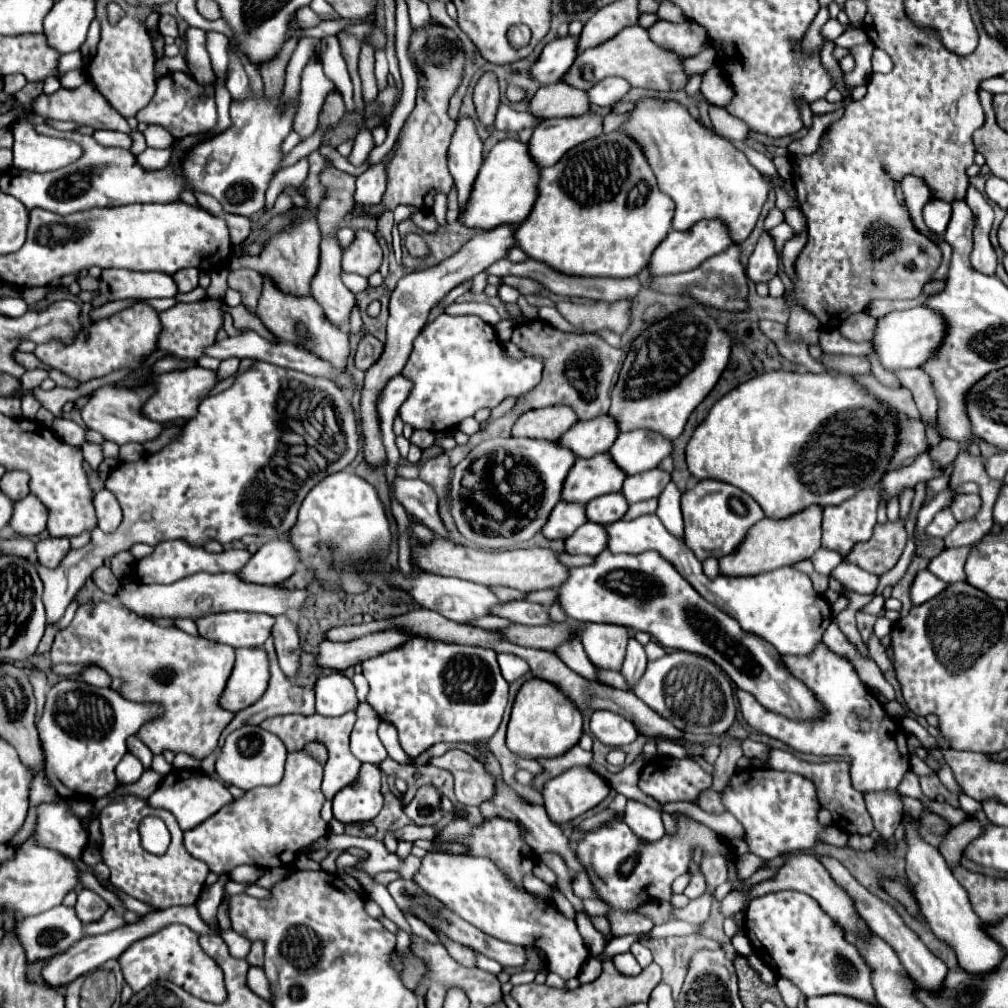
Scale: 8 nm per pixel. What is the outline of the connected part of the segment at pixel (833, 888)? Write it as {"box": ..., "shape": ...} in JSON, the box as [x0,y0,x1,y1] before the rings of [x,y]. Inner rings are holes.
{"box":[721,855,871,939],"shape":[[[795,855],[795,857],[789,857],[789,861],[779,869],[777,877],[755,885],[747,895],[729,893],[729,895],[721,901],[721,917],[723,917],[723,919],[731,919],[731,917],[743,907],[745,899],[753,899],[753,897],[759,897],[759,895],[765,895],[765,893],[773,893],[773,891],[783,891],[783,889],[803,891],[803,893],[811,895],[813,899],[817,899],[817,903],[823,907],[823,911],[829,913],[845,931],[851,931],[851,933],[859,935],[861,939],[867,939],[867,937],[871,935],[871,929],[869,929],[869,925],[861,919],[861,915],[857,913],[855,901],[851,899],[851,895],[849,895],[841,885],[835,885],[835,881],[833,881],[833,877],[827,873],[827,869],[825,869],[815,857],[809,857],[809,855]]]}

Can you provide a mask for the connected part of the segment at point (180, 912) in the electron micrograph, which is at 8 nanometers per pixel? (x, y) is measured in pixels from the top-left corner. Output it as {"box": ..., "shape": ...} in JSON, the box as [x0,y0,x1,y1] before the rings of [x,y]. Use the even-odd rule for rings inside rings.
{"box":[43,905,221,989],"shape":[[[173,905],[171,909],[163,909],[163,911],[157,909],[157,911],[151,911],[151,913],[143,915],[137,923],[127,923],[127,925],[123,925],[123,929],[113,929],[111,933],[105,933],[105,935],[85,935],[85,937],[83,937],[81,941],[77,941],[67,953],[61,953],[61,955],[53,957],[53,959],[45,965],[45,969],[43,969],[43,979],[45,979],[49,985],[53,985],[55,989],[57,989],[57,987],[63,987],[63,985],[75,981],[77,977],[81,977],[81,975],[85,975],[85,973],[89,973],[89,971],[95,971],[95,969],[97,969],[99,965],[103,965],[105,961],[117,959],[119,953],[123,953],[129,945],[133,945],[135,941],[139,941],[139,939],[143,939],[143,937],[149,937],[151,933],[163,929],[165,925],[171,925],[171,923],[183,923],[183,925],[187,925],[193,933],[197,933],[197,935],[221,933],[219,927],[209,925],[209,923],[199,915],[199,911],[197,911],[195,905]]]}

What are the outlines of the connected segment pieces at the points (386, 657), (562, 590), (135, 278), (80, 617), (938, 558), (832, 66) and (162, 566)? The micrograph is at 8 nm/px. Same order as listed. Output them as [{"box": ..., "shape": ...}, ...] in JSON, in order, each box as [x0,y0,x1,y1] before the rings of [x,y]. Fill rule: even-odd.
[{"box":[361,637,509,757],"shape":[[[415,637],[361,665],[371,687],[367,703],[383,721],[397,727],[399,743],[411,757],[441,741],[489,739],[501,725],[509,683],[501,677],[497,653],[491,649]]]},{"box":[557,549,825,721],"shape":[[[605,549],[603,553],[595,557],[591,565],[571,567],[567,581],[557,591],[559,591],[557,605],[565,611],[569,619],[575,619],[581,623],[593,623],[593,621],[595,623],[617,623],[617,625],[627,625],[635,631],[645,631],[653,635],[663,647],[681,649],[681,651],[709,657],[719,667],[723,667],[723,671],[727,671],[727,675],[735,681],[739,689],[751,693],[765,709],[773,713],[779,713],[793,721],[817,721],[819,717],[825,717],[823,705],[819,705],[819,699],[807,689],[807,685],[803,685],[797,677],[793,677],[789,669],[785,669],[781,655],[775,651],[773,645],[769,645],[767,641],[763,641],[761,637],[753,633],[747,633],[745,629],[741,629],[741,625],[733,617],[719,611],[709,601],[705,601],[689,585],[689,581],[685,581],[685,577],[677,569],[673,569],[673,565],[667,559],[663,559],[659,553],[613,555],[609,549]],[[633,593],[657,593],[657,595],[643,601],[643,597],[637,597]]]},{"box":[93,269,177,307],"shape":[[[105,269],[99,285],[101,295],[93,301],[99,307],[115,299],[153,299],[153,297],[173,297],[177,285],[171,275],[155,271],[129,271],[129,269]]]},{"box":[51,601,235,759],"shape":[[[117,601],[97,603],[97,605],[79,605],[71,625],[57,633],[55,643],[51,647],[51,661],[99,665],[111,677],[119,677],[125,681],[123,687],[119,689],[123,697],[139,703],[163,705],[163,717],[157,717],[155,721],[147,721],[147,725],[143,725],[143,729],[139,729],[137,733],[153,753],[163,753],[165,749],[171,749],[175,753],[185,751],[197,759],[205,759],[215,751],[221,731],[233,719],[233,713],[219,709],[217,699],[231,675],[231,669],[235,663],[235,649],[203,637],[193,637],[177,627],[155,625],[153,621],[137,617]]]},{"box":[927,545,971,583],"shape":[[[971,545],[969,547],[957,547],[957,549],[943,549],[939,555],[935,555],[929,561],[927,569],[945,583],[965,581],[963,565],[965,565],[965,559],[969,553],[971,553]]]},{"box":[821,39,846,98],"shape":[[[825,39],[825,47],[823,47],[823,51],[821,51],[821,61],[827,70],[834,76],[834,87],[840,91],[844,98],[846,94],[843,82],[843,72],[840,69],[838,61],[834,59],[832,54],[835,47],[836,45],[833,40]]]},{"box":[135,541,251,583],"shape":[[[163,541],[159,545],[155,545],[153,553],[139,559],[135,567],[135,577],[139,583],[175,583],[187,575],[205,571],[205,573],[235,573],[239,571],[247,561],[249,561],[251,553],[247,549],[225,549],[221,553],[209,553],[203,547],[193,547],[187,541]]]}]

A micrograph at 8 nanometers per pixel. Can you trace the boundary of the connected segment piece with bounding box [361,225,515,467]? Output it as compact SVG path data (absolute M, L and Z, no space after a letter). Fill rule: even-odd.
M499 225L499 229L491 229L491 231L483 231L479 235L475 235L471 241L467 241L455 255L451 255L449 259L427 267L423 271L413 271L407 273L399 279L397 287L391 293L391 301L389 301L389 321L387 321L387 341L385 341L385 351L379 357L379 361L375 365L371 365L371 369L367 369L365 373L365 387L361 393L361 435L363 435L363 443L365 443L365 459L369 465L377 467L385 463L385 447L381 443L381 431L379 431L379 419L377 419L377 411L375 411L375 401L379 391L385 387L385 383L399 375L403 365L407 363L407 357L413 349L413 339L417 337L417 333L421 331L421 327L427 323L427 315L429 311L459 283L473 279L477 273L481 273L483 269L487 269L491 263L499 261L505 257L505 253L515 245L513 239L513 227L511 225Z

